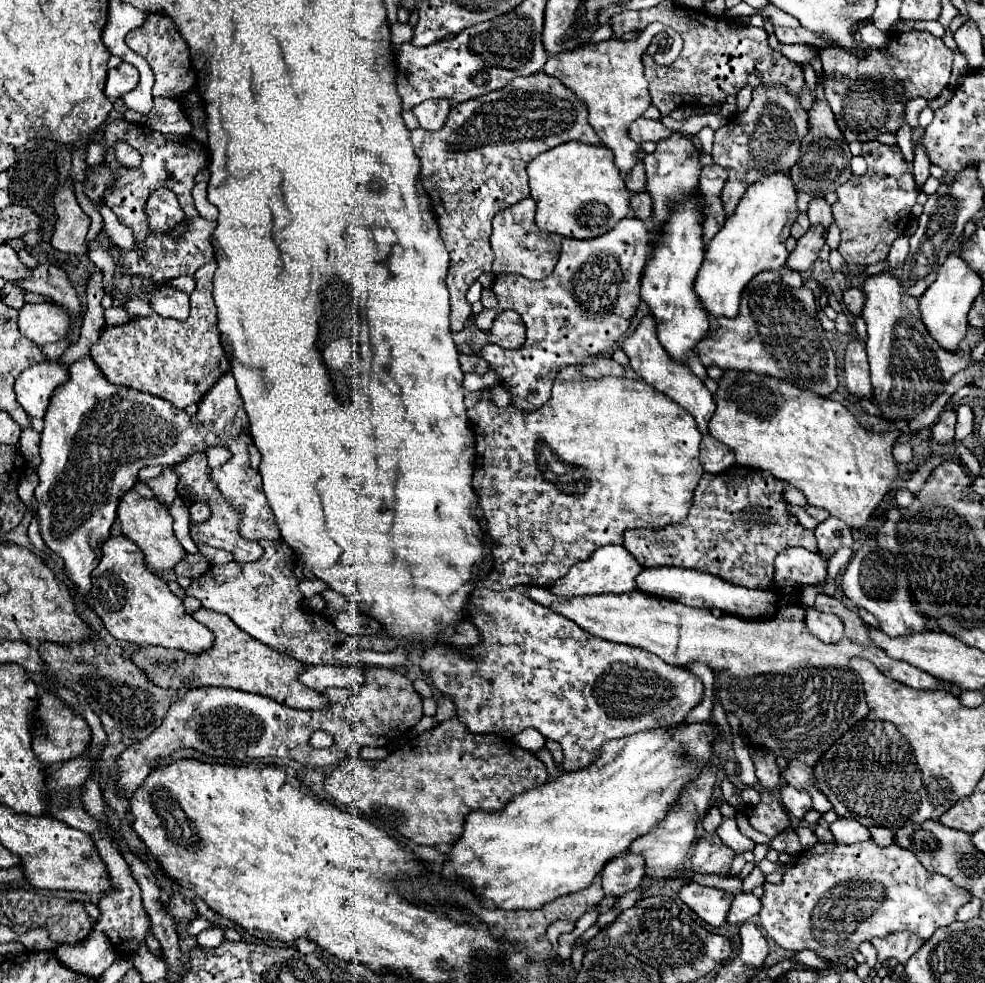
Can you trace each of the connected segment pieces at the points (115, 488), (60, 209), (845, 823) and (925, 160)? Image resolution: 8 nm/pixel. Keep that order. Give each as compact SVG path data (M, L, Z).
M92 358L70 364L68 372L70 380L58 386L44 416L42 462L38 466L40 484L34 496L38 502L40 536L52 552L64 558L64 568L76 586L78 598L88 598L90 572L100 562L100 548L96 554L90 542L98 542L100 546L110 536L120 498L136 484L138 470L156 464L172 466L194 450L204 452L216 444L230 448L232 458L224 466L224 476L240 478L240 490L226 492L226 500L244 514L240 534L248 540L280 538L262 490L262 476L250 468L250 422L230 372L208 390L198 404L198 414L192 418L184 416L184 410L174 408L168 400L110 384Z
M68 180L54 194L58 224L52 234L52 246L56 250L64 250L70 254L86 254L86 234L90 228L90 218L78 206L74 196L74 184Z
M840 816L834 824L830 824L830 830L834 834L834 840L838 844L856 844L862 840L870 838L870 832L866 826L856 822L854 818L844 818Z
M920 140L914 146L914 178L918 182L918 188L922 188L922 184L928 180L928 176L930 176L930 158L926 156L926 148Z

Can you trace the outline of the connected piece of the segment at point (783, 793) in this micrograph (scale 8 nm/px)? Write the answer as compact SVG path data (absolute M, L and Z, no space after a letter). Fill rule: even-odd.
M780 786L780 798L782 798L782 804L784 808L796 816L796 818L804 818L804 814L812 808L812 802L810 802L810 796L802 790L796 790L792 786Z

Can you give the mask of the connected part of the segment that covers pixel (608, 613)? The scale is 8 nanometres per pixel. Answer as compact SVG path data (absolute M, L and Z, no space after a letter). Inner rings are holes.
M532 586L528 588L528 596L544 602L544 606L574 620L580 628L598 638L642 648L676 666L692 662L708 664L718 676L718 700L728 714L740 718L748 746L762 746L776 758L800 760L808 766L816 766L822 754L868 714L862 678L848 666L854 656L870 660L888 678L904 678L904 684L910 688L950 688L954 694L962 692L958 684L924 674L924 670L884 654L870 638L872 628L864 624L854 610L846 608L844 602L830 596L818 596L814 606L821 612L838 614L842 618L844 638L836 644L824 644L812 636L802 622L804 608L796 604L778 608L774 618L746 622L738 616L714 616L710 610L654 598L640 590L564 600L554 598L548 588Z

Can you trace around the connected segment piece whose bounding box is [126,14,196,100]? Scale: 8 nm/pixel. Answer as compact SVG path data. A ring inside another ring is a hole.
M146 14L146 20L140 28L134 28L126 34L126 44L144 56L154 70L156 84L154 84L154 96L162 98L174 98L178 100L196 80L196 72L190 64L190 50L188 44L182 40L176 24L172 22L170 16L164 14Z

